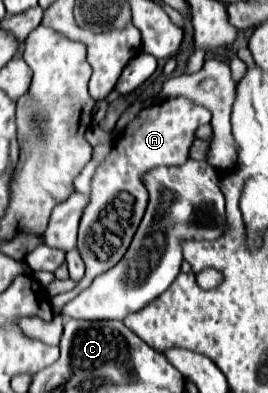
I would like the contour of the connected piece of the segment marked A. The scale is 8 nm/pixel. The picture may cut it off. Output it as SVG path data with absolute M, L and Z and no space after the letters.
M167 98L159 104L151 104L143 108L127 128L117 136L115 148L109 158L97 168L97 174L91 182L91 204L85 208L79 224L79 244L77 250L87 266L83 280L71 290L61 296L53 298L53 306L61 308L69 300L73 300L79 292L83 292L95 276L113 268L123 254L127 252L135 230L141 224L145 214L149 194L143 184L143 176L151 168L159 166L179 166L189 160L189 148L195 140L195 132L201 124L211 120L211 112L195 104L189 98Z

